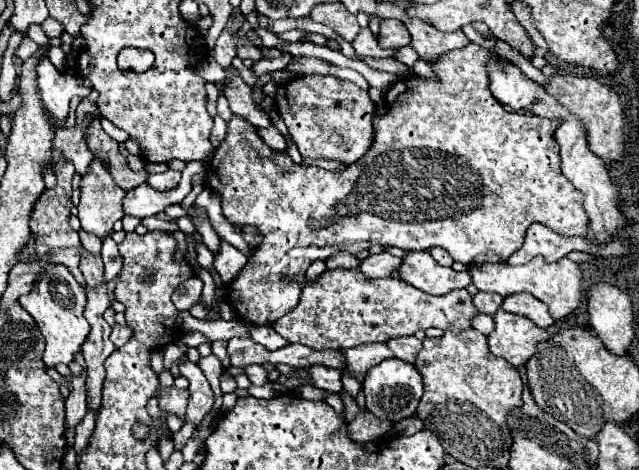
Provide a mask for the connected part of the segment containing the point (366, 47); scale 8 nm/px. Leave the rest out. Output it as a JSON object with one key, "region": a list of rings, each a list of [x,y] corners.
{"region":[[[364,28],[364,32],[360,32],[353,40],[352,46],[356,54],[366,54],[366,56],[378,56],[378,58],[390,58],[394,54],[394,50],[384,50],[378,46],[374,34]]]}

